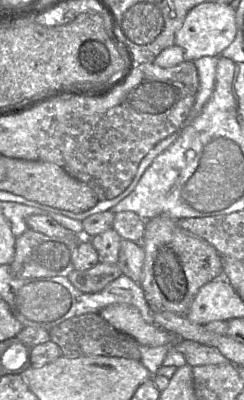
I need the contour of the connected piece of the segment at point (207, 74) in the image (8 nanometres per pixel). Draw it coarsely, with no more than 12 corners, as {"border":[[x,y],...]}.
{"border":[[218,57],[192,62],[199,88],[185,125],[201,113],[213,93]]}

